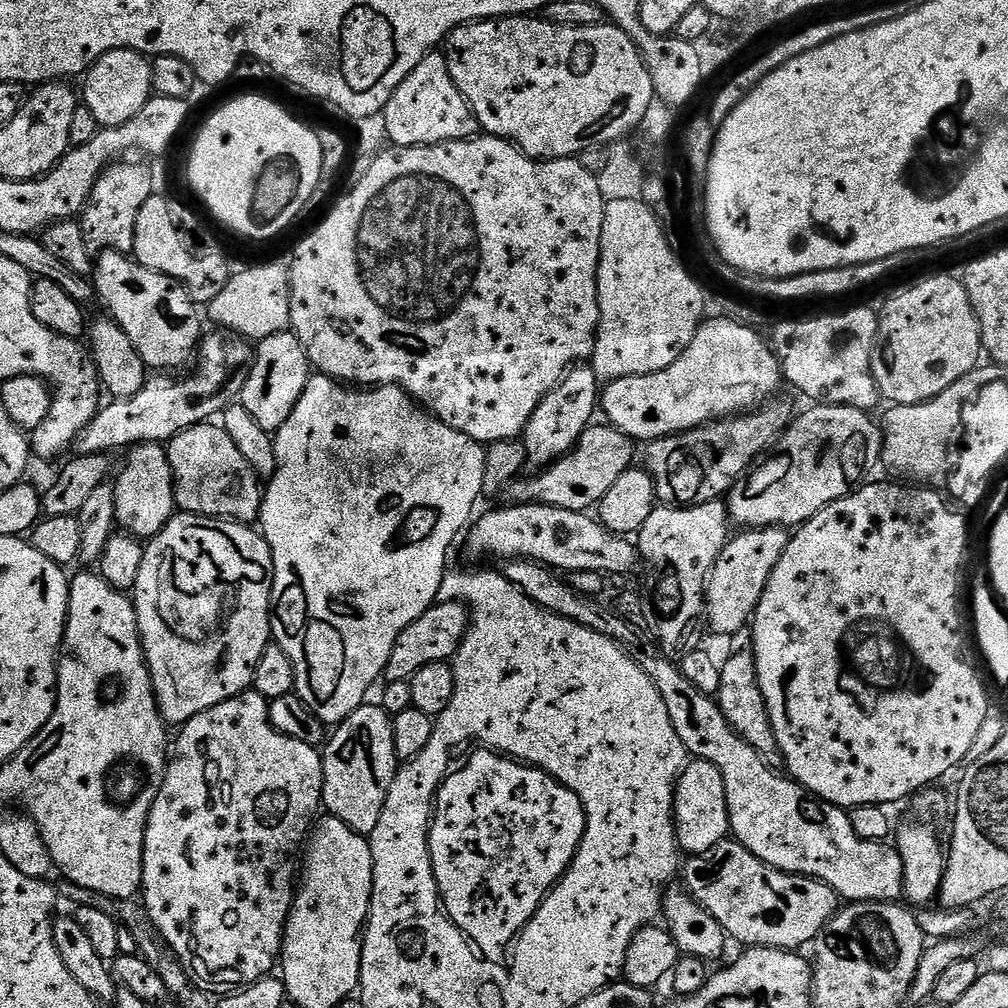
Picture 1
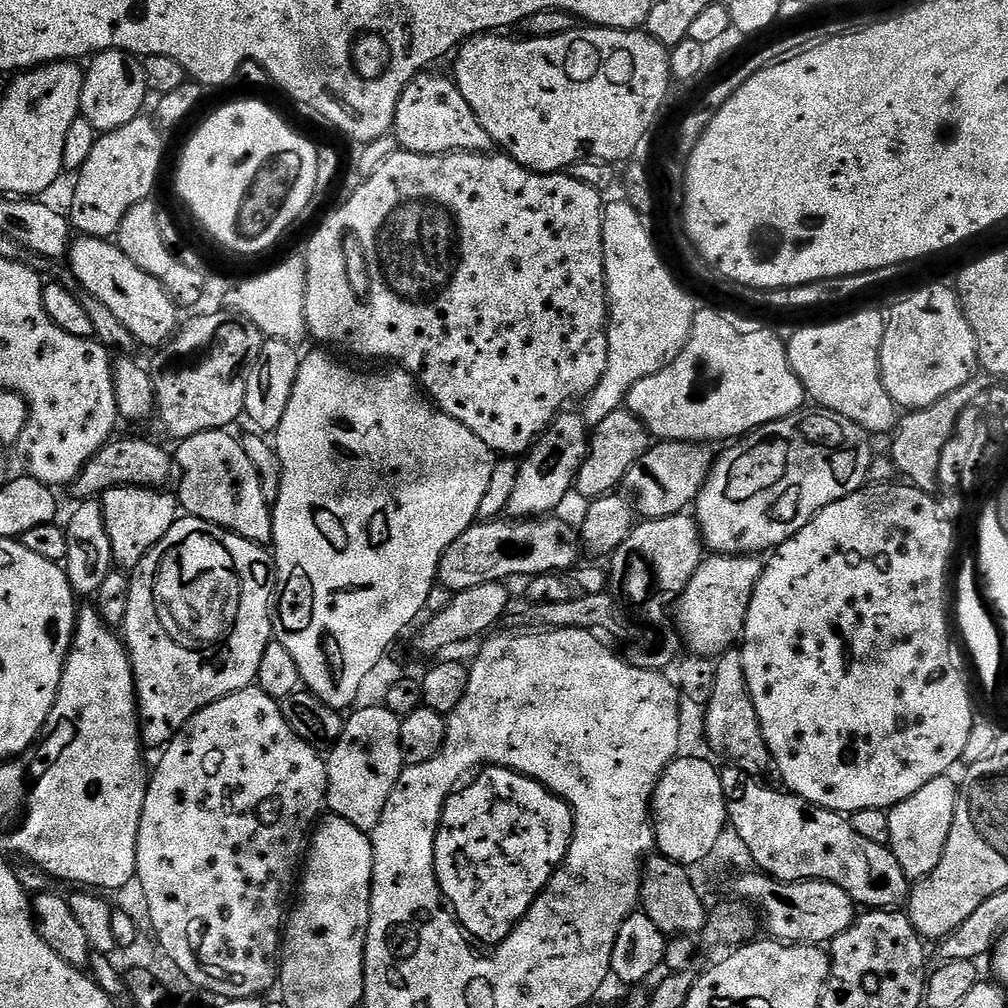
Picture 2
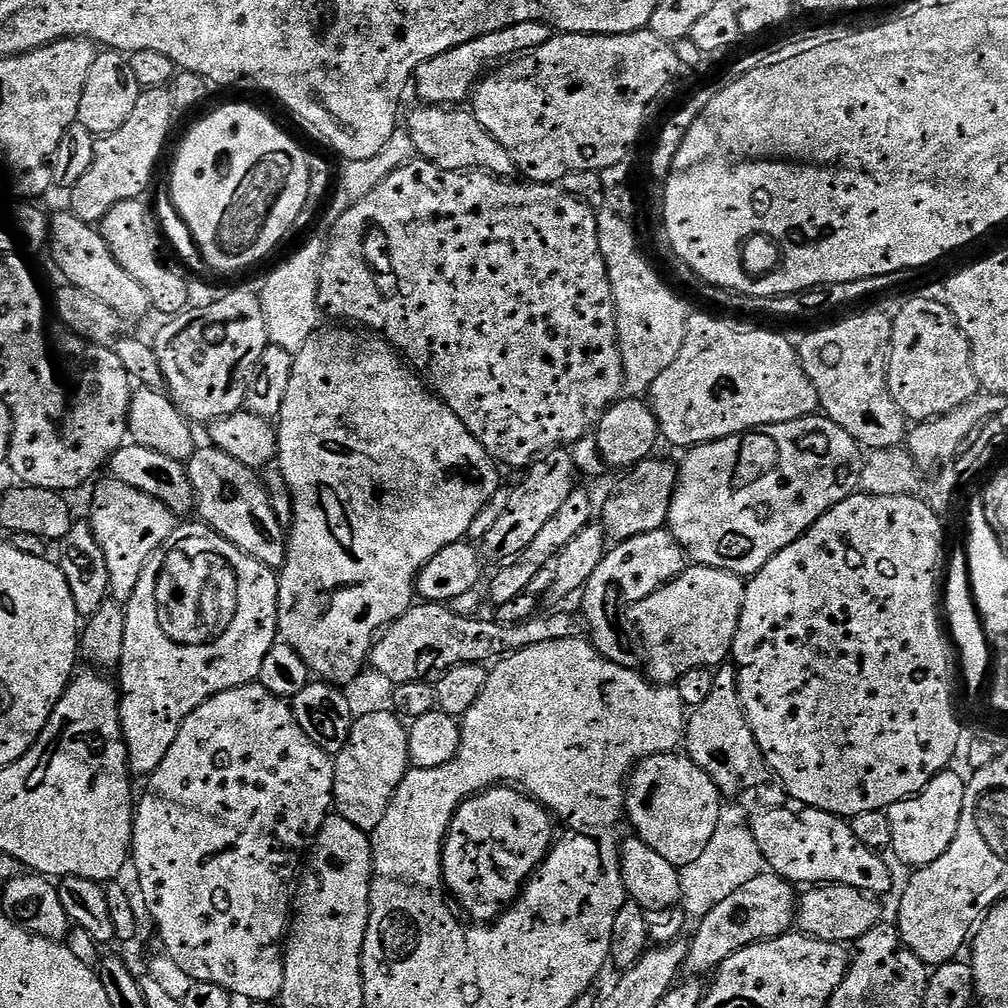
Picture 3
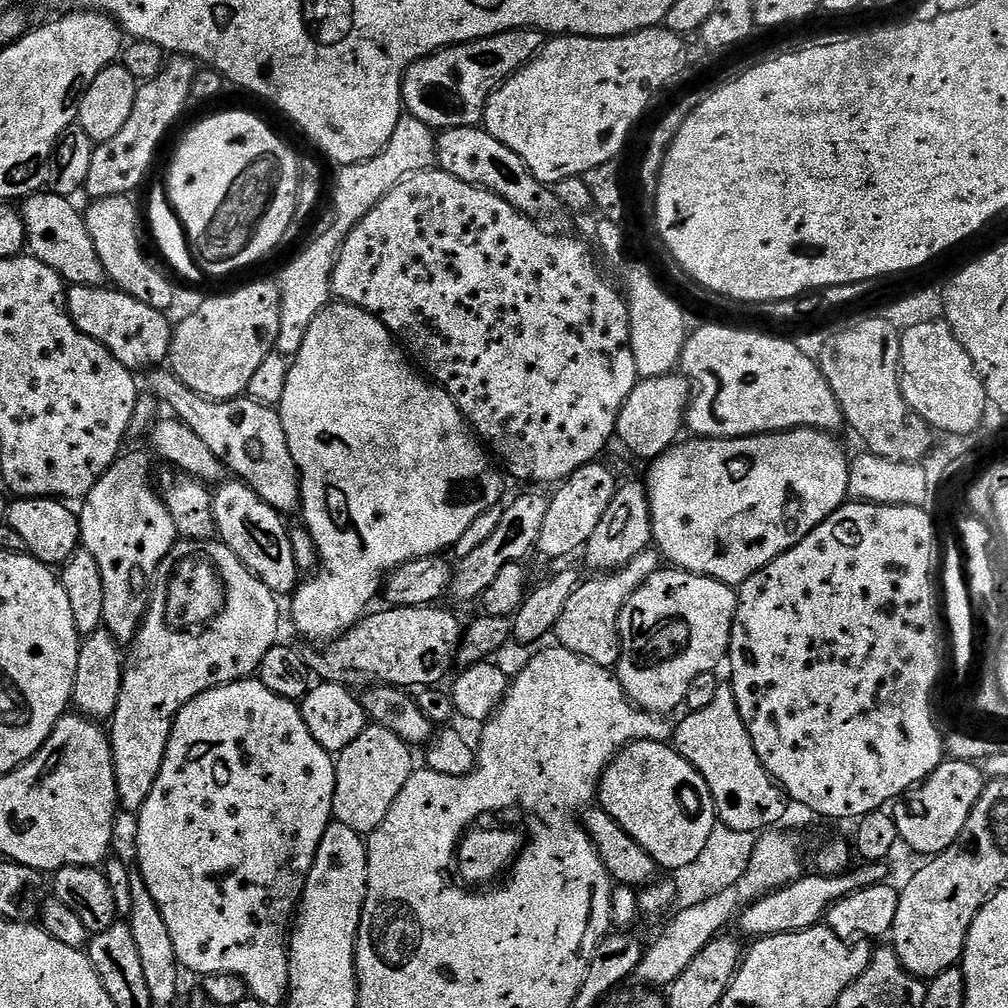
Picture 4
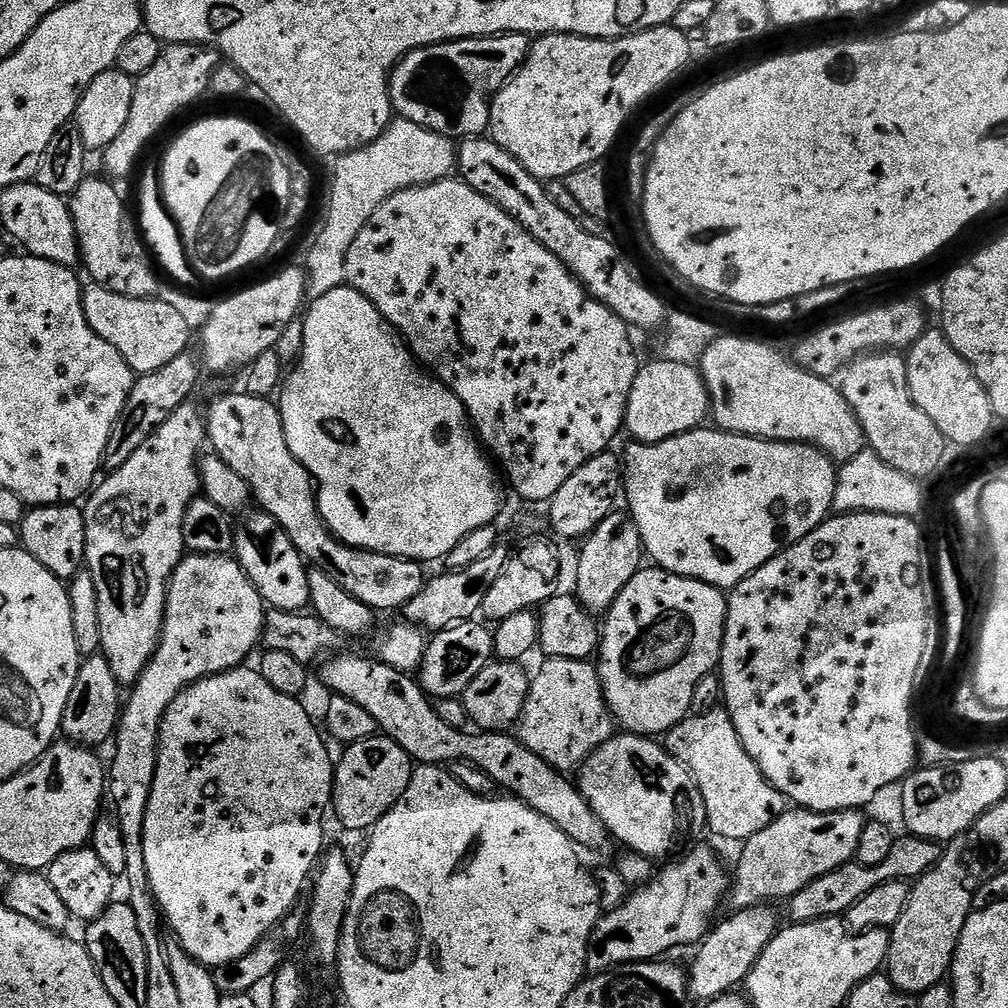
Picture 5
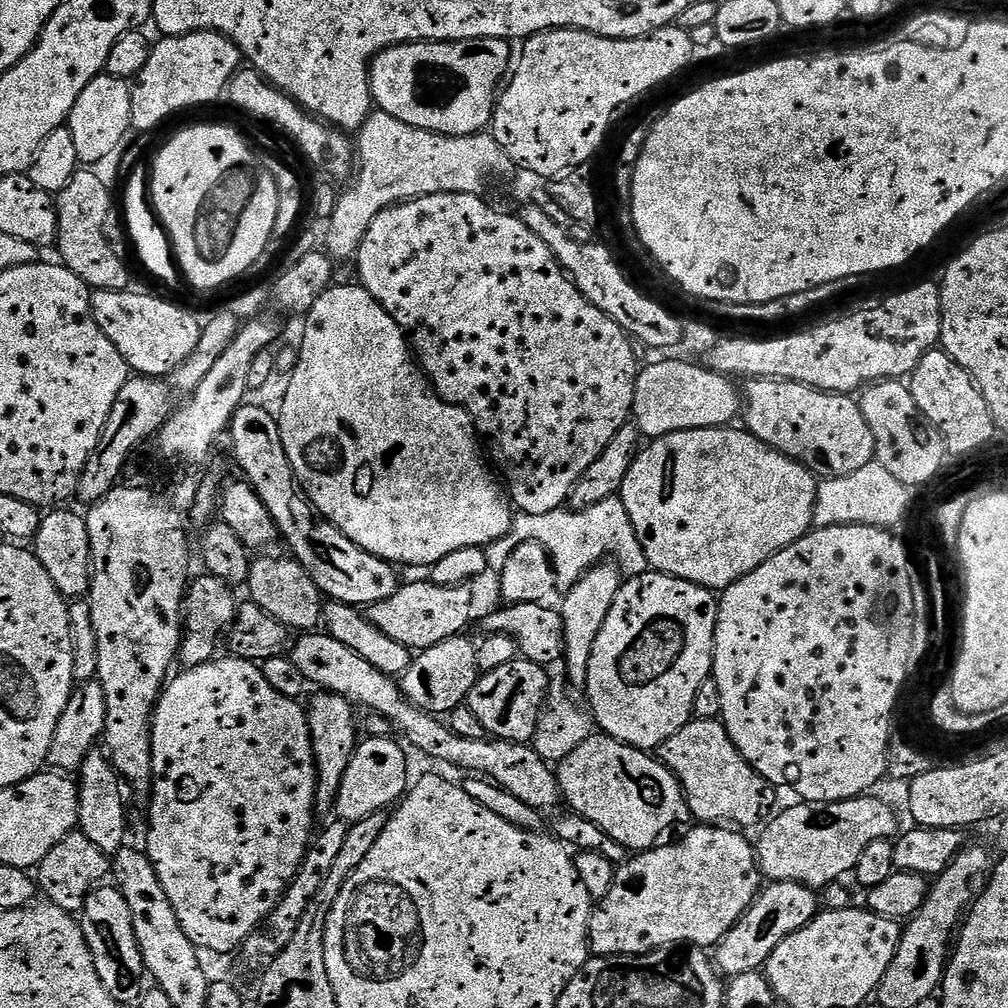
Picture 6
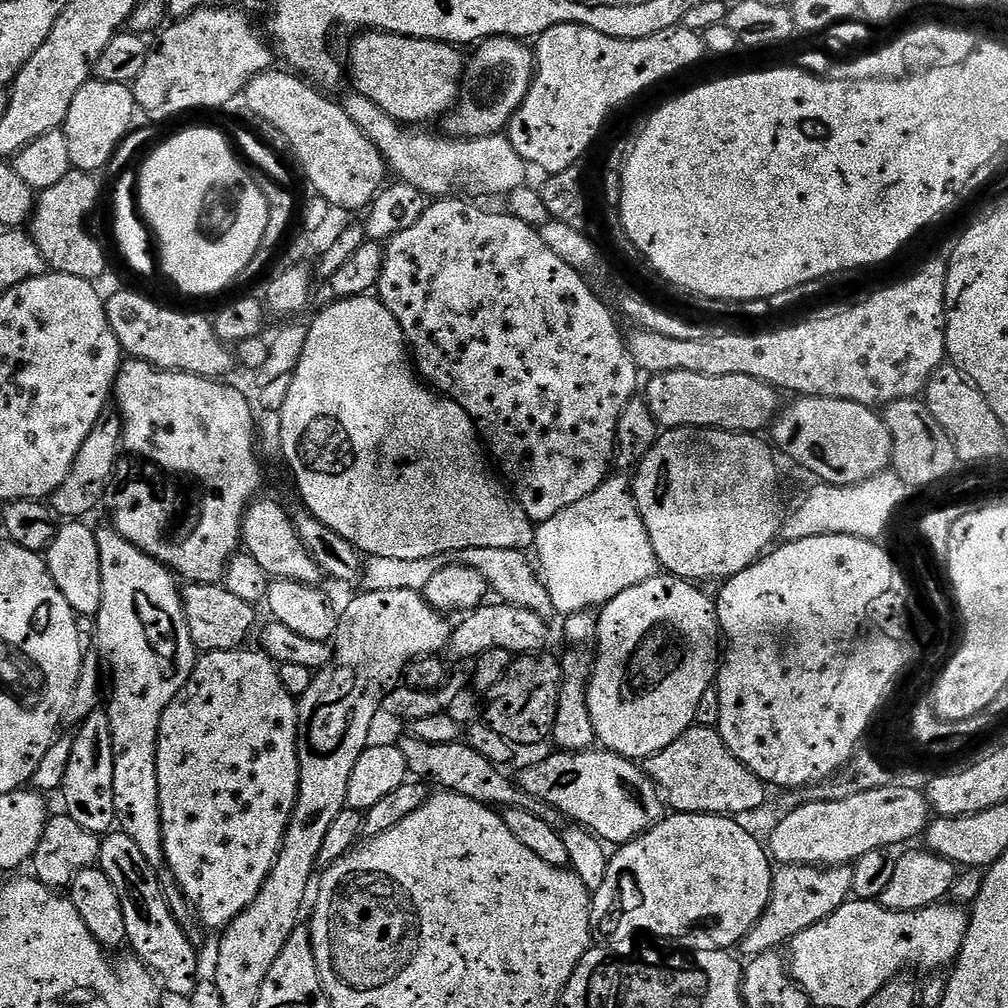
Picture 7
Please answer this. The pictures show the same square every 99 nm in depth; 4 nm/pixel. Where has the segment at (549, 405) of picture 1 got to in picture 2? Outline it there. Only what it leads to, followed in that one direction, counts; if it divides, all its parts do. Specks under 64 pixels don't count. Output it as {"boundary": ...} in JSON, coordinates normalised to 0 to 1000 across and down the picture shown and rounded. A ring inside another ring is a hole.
{"boundary":[[[561,407],[548,416],[535,438],[524,445],[515,457],[516,465],[510,478],[510,490],[506,490],[503,511],[508,514],[540,514],[568,487],[571,470],[583,453],[585,427],[579,422],[574,408]]]}

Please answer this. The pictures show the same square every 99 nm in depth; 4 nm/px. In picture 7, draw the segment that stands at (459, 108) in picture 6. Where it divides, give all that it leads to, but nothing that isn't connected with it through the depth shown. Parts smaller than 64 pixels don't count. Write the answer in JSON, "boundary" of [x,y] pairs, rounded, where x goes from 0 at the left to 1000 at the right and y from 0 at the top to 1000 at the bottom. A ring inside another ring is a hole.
{"boundary":[[[361,30],[349,44],[345,52],[344,63],[347,64],[347,79],[353,82],[352,90],[367,97],[387,117],[397,120],[402,125],[417,125],[420,119],[429,119],[432,115],[439,116],[449,110],[453,99],[458,94],[458,80],[462,70],[462,56],[455,47],[438,44],[436,40],[413,40],[410,36],[392,36],[389,32]]]}

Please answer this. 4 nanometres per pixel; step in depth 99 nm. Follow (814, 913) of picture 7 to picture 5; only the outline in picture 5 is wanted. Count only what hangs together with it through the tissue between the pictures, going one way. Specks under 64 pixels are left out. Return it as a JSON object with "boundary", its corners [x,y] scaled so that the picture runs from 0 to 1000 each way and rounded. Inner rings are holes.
{"boundary":[[[757,896],[748,901],[727,904],[723,913],[716,914],[714,918],[711,916],[694,934],[689,941],[691,944],[687,952],[687,960],[682,961],[683,983],[691,993],[707,992],[720,984],[733,981],[741,973],[748,954],[775,920],[774,909],[766,901],[769,900]]]}

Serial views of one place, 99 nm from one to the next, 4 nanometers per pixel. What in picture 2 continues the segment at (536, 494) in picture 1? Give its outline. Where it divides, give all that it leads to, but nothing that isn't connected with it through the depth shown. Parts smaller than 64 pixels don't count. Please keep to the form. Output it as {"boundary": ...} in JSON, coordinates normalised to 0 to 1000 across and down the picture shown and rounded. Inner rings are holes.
{"boundary":[[[622,407],[605,411],[605,415],[593,419],[593,423],[586,426],[583,453],[571,470],[570,487],[575,487],[582,494],[604,491],[614,485],[611,484],[614,480],[616,483],[622,477],[625,462],[629,462],[629,458],[633,458],[633,454],[637,454],[644,443],[645,430],[630,411]]]}

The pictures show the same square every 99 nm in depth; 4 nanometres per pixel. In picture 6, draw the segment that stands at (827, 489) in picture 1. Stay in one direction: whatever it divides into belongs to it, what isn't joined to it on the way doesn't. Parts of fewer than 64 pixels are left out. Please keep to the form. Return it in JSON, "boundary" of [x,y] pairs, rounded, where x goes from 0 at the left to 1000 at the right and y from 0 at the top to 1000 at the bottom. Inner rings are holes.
{"boundary":[[[719,423],[717,425],[693,425],[680,429],[666,429],[660,433],[652,433],[632,449],[629,459],[622,467],[621,475],[615,484],[615,494],[621,502],[622,512],[630,524],[630,532],[638,542],[639,552],[644,558],[644,563],[662,571],[677,573],[681,577],[688,577],[697,583],[717,585],[732,577],[740,569],[752,565],[756,558],[760,558],[768,550],[778,544],[783,544],[792,538],[807,523],[810,485],[812,481],[811,469],[799,460],[785,456],[780,450],[768,446],[763,440],[758,440],[752,434],[734,423]]]}

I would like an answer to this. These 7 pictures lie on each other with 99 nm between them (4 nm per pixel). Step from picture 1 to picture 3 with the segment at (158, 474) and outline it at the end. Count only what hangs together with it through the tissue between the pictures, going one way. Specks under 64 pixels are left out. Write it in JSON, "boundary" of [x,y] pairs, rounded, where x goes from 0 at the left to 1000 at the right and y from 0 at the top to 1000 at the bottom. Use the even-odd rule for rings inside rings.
{"boundary":[[[103,474],[91,492],[89,519],[105,552],[110,594],[118,597],[126,597],[131,592],[145,558],[177,522],[173,509],[149,489],[133,486],[133,482],[125,482],[125,478],[110,474]]]}

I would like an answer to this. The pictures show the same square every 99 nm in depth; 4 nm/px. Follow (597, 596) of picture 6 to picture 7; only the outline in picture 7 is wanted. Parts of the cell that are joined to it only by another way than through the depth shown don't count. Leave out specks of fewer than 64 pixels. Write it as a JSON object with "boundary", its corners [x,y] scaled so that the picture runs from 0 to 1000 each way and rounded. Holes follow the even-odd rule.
{"boundary":[[[584,605],[571,607],[559,616],[560,631],[567,640],[564,641],[563,648],[556,655],[556,664],[560,666],[560,676],[554,692],[554,708],[550,712],[546,734],[547,737],[552,737],[553,743],[562,746],[581,746],[592,737],[589,716],[585,712],[585,700],[583,699],[583,677],[587,674],[589,648],[593,643],[592,614],[592,608]]]}

